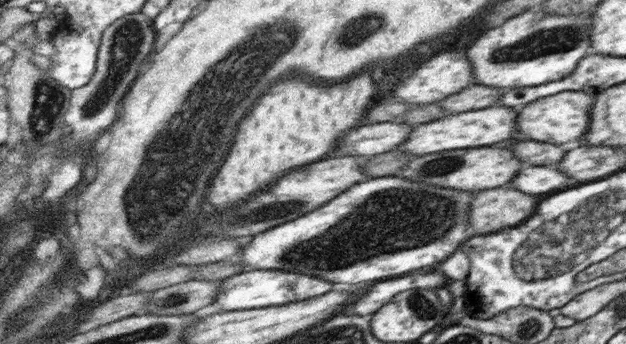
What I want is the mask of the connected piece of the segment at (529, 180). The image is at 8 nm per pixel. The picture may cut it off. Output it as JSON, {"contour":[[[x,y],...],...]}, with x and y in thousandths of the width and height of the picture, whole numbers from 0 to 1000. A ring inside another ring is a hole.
{"contour":[[[835,483],[827,506],[823,523],[816,523],[813,544],[847,567],[871,564],[880,552],[899,552],[909,535],[915,535],[915,520],[896,506],[890,488],[877,488],[877,483]]]}

